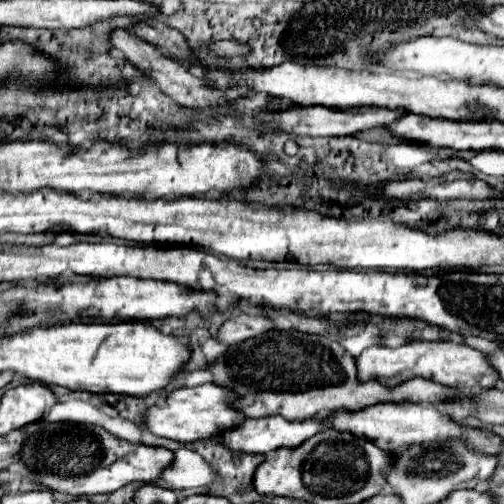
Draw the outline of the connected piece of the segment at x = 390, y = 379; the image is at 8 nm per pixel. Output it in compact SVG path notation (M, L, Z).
M418 340L400 348L388 348L388 346L370 346L366 348L358 358L358 374L360 380L370 380L376 378L382 384L394 386L394 384L402 384L414 376L426 378L426 380L434 380L438 384L456 388L458 392L484 392L496 386L496 382L500 380L498 372L490 366L488 356L476 348L470 348L464 342L450 342L450 340L442 340L442 342L426 342L426 340Z

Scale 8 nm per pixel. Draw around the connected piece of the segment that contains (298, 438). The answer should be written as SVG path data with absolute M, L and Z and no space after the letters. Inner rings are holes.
M266 416L266 418L258 418L258 420L252 420L248 418L244 424L240 424L238 428L232 428L232 430L226 430L224 434L218 436L218 442L222 442L224 446L228 446L230 450L234 452L248 452L248 454L268 454L272 450L278 450L278 448L290 448L290 446L298 446L302 444L302 440L308 440L310 436L318 434L318 432L324 432L326 428L330 428L330 424L322 424L322 418L314 416L314 418L308 418L308 420L286 420L282 416Z

